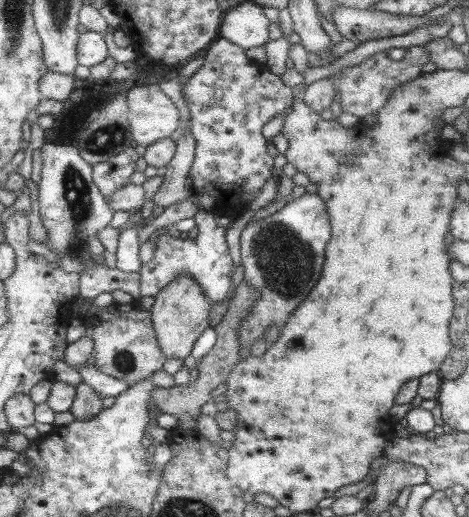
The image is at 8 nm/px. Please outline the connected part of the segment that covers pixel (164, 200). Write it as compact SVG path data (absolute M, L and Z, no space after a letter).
M191 116L186 122L182 136L176 141L177 152L174 159L165 168L164 182L155 193L154 201L155 211L159 212L165 207L170 207L182 199L190 199L190 190L186 184L193 163L195 162L195 153L197 143L191 132Z

